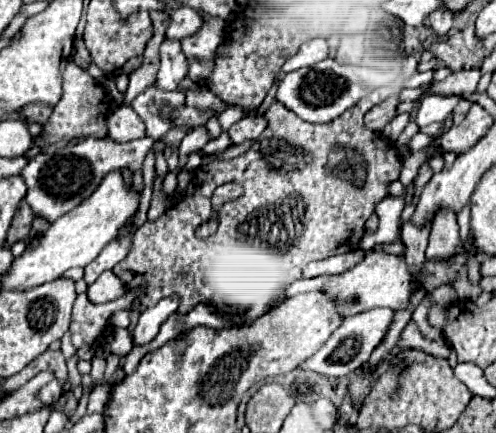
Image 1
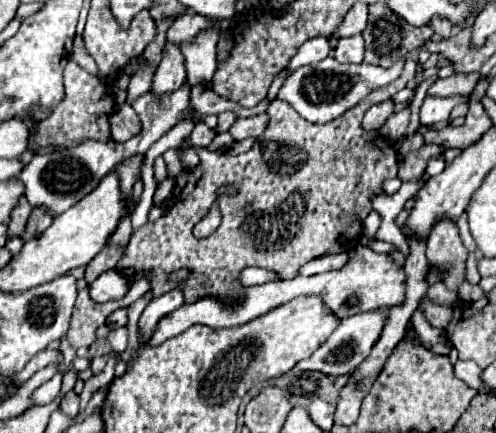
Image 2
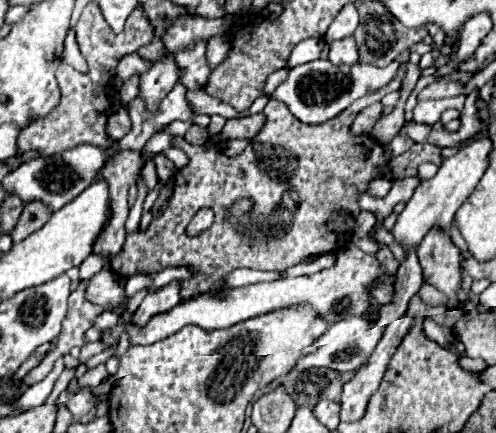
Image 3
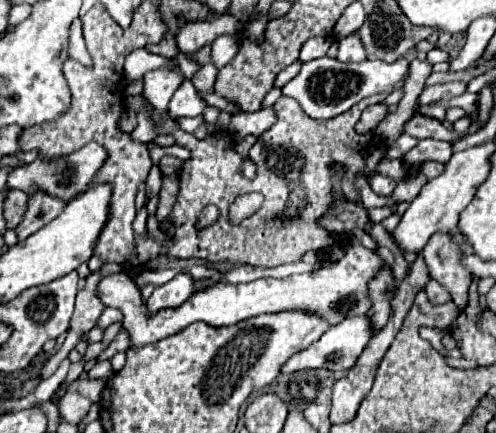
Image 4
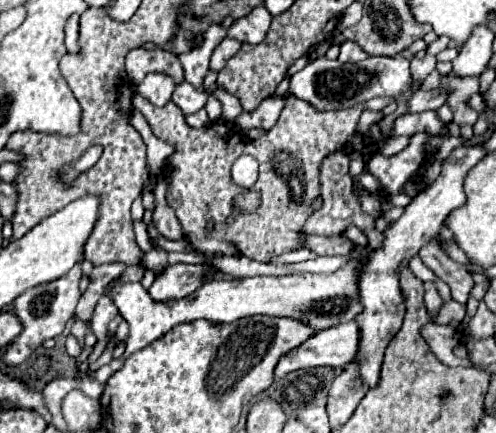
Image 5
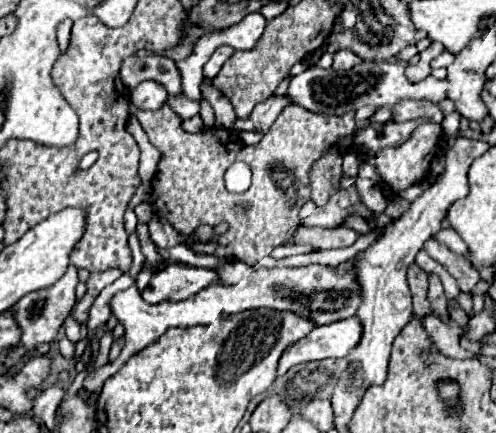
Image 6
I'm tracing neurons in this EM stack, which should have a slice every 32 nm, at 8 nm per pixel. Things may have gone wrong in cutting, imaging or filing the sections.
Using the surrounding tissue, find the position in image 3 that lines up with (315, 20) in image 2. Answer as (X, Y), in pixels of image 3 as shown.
(308, 22)

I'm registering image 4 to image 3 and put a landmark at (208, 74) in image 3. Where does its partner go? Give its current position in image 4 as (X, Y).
(215, 72)

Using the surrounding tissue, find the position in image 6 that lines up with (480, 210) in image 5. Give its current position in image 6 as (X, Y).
(486, 203)

